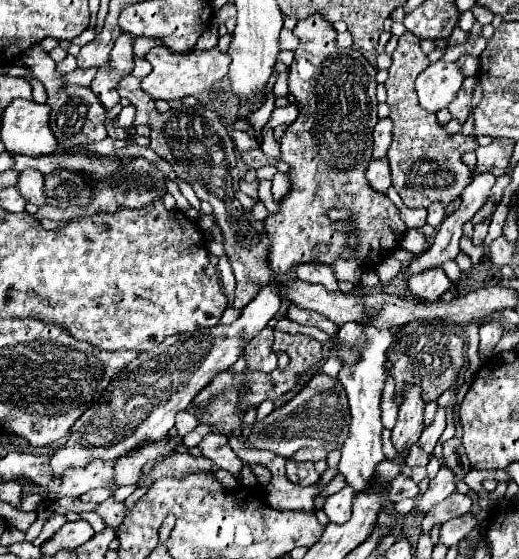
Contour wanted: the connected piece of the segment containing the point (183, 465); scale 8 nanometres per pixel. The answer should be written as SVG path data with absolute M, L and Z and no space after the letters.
M173 453L163 463L157 463L151 469L151 473L143 477L141 485L163 479L165 475L173 475L173 477L181 479L181 475L189 475L189 473L197 473L197 471L211 471L211 469L213 469L213 465L205 457L191 457L189 453Z

